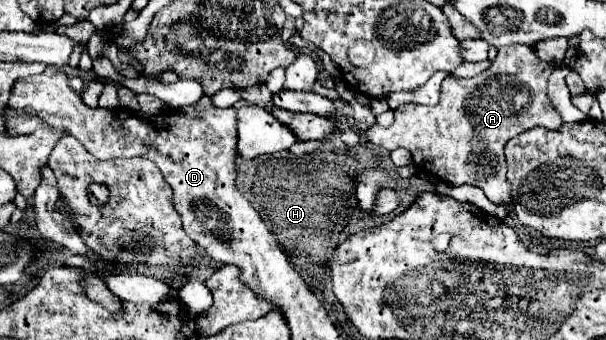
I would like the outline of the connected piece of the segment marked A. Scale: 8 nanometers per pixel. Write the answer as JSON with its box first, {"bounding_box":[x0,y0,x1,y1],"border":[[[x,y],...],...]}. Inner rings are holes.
{"bounding_box":[366,46,562,204],"border":[[[530,46],[500,48],[496,60],[490,64],[486,72],[466,80],[448,76],[442,82],[442,96],[436,106],[402,104],[400,108],[394,110],[392,126],[382,128],[378,124],[372,124],[366,130],[366,140],[380,144],[388,150],[404,148],[412,154],[412,160],[420,170],[426,170],[438,180],[448,182],[452,186],[460,186],[466,180],[468,184],[480,186],[494,204],[500,204],[500,202],[510,204],[510,182],[506,180],[506,160],[504,160],[506,142],[536,126],[556,130],[562,124],[560,115],[546,103],[548,76],[552,74],[552,70],[554,70],[552,64],[544,64],[536,60],[536,54],[532,52]]]}

